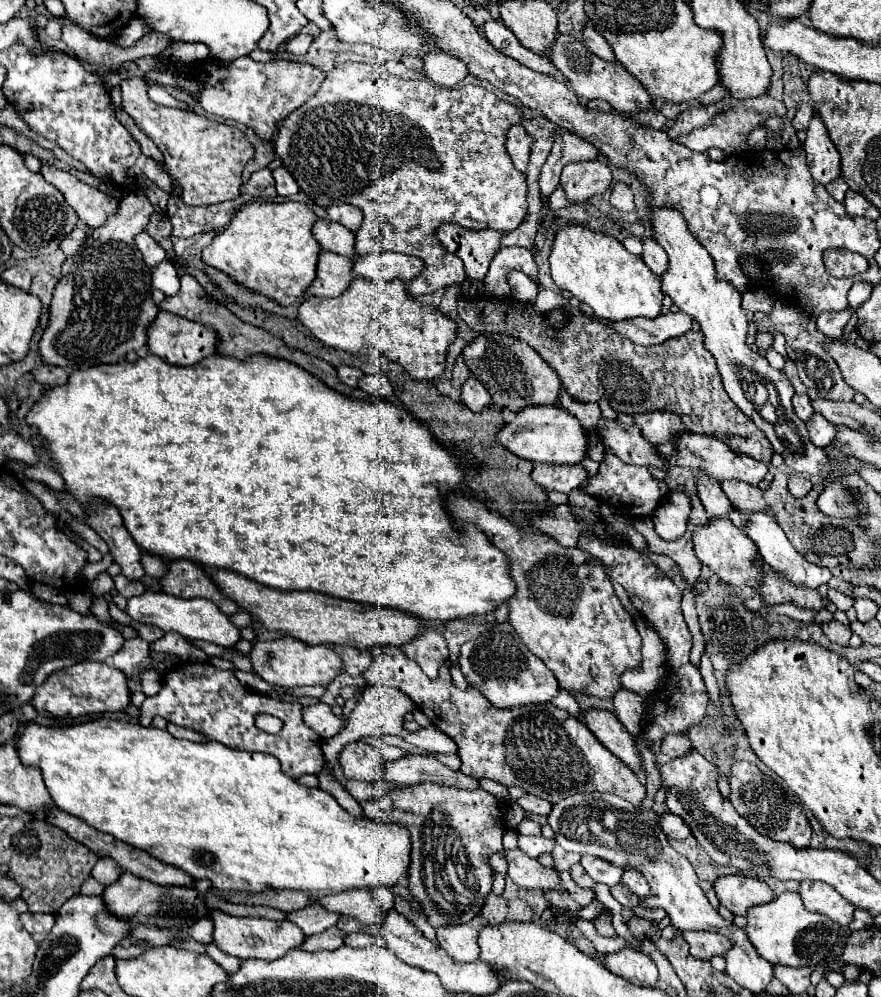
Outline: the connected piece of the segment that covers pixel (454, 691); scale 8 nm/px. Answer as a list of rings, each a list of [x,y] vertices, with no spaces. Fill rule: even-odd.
[[[376,646],[370,650],[372,654],[372,666],[364,674],[364,678],[370,684],[384,684],[396,690],[402,690],[408,694],[414,704],[430,718],[432,712],[432,724],[440,728],[444,734],[448,734],[458,744],[458,756],[462,760],[462,772],[474,778],[490,778],[494,782],[500,782],[506,788],[520,786],[528,794],[534,794],[542,800],[548,800],[550,804],[560,802],[562,798],[568,798],[578,792],[610,792],[624,800],[628,800],[634,806],[640,806],[640,802],[646,798],[646,788],[638,782],[636,774],[622,764],[620,758],[612,756],[598,740],[596,736],[586,728],[582,720],[576,716],[552,706],[552,704],[528,704],[528,706],[516,706],[516,708],[496,708],[482,696],[476,688],[468,688],[466,692],[452,686],[450,670],[442,668],[440,676],[436,680],[430,680],[422,668],[404,656],[400,648],[390,646]]]

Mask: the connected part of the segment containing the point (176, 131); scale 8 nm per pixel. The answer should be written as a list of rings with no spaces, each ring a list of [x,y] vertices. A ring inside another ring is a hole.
[[[126,78],[120,82],[122,106],[136,120],[140,130],[152,138],[152,142],[164,154],[168,174],[180,188],[180,198],[188,206],[218,204],[234,200],[240,194],[240,176],[246,162],[254,156],[252,144],[246,142],[244,134],[226,124],[208,120],[194,112],[168,108],[148,98],[148,84],[140,78]]]

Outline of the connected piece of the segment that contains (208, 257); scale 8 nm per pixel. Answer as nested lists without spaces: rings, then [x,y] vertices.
[[[252,202],[238,210],[230,224],[210,246],[202,250],[202,260],[230,276],[236,284],[258,292],[280,306],[300,302],[316,276],[320,246],[312,236],[314,212],[300,202]]]

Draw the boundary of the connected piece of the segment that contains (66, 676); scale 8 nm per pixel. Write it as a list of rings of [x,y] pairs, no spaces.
[[[80,662],[72,668],[64,668],[48,676],[48,680],[36,690],[32,704],[40,714],[48,712],[52,716],[72,716],[72,718],[100,712],[124,712],[130,706],[128,678],[122,670],[114,668],[112,664]]]

